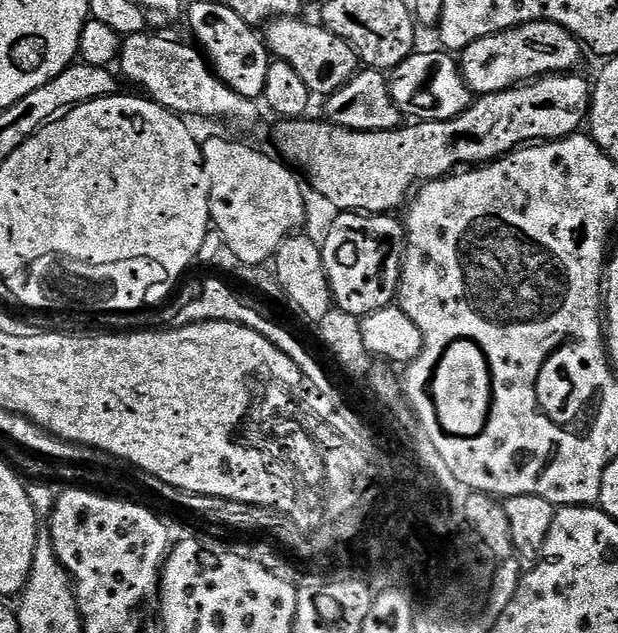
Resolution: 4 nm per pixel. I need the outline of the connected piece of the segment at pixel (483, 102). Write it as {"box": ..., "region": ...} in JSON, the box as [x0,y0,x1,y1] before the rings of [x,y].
{"box":[274,74,592,215],"region":[[[549,74],[535,79],[529,85],[498,91],[495,95],[483,95],[477,101],[471,102],[470,108],[457,119],[439,123],[418,121],[410,125],[414,127],[406,125],[394,131],[351,131],[334,122],[321,123],[318,119],[310,119],[311,117],[283,118],[274,127],[274,143],[278,146],[277,154],[287,164],[297,168],[303,176],[306,174],[315,193],[323,195],[332,206],[338,207],[334,209],[339,212],[357,211],[367,215],[394,213],[402,202],[405,204],[411,198],[415,188],[432,179],[445,179],[459,169],[473,169],[493,163],[495,159],[500,159],[523,145],[567,139],[575,134],[581,128],[578,126],[587,122],[592,98],[591,80],[588,81],[578,74]]]}

